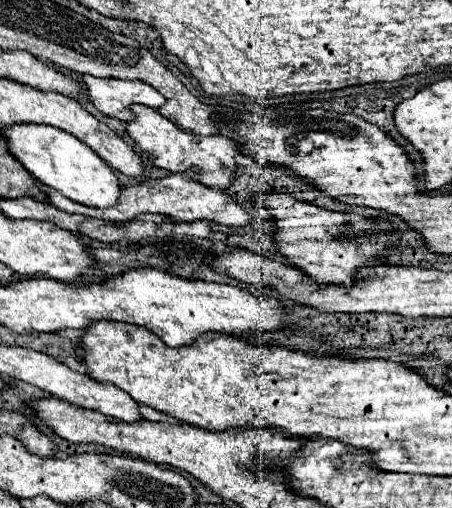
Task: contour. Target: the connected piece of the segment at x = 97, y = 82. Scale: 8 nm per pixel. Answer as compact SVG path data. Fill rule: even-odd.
M85 76L83 82L95 108L123 122L135 118L135 114L131 112L131 104L145 104L151 108L159 108L159 104L163 104L163 94L155 92L155 88L139 80L131 82L119 78Z

